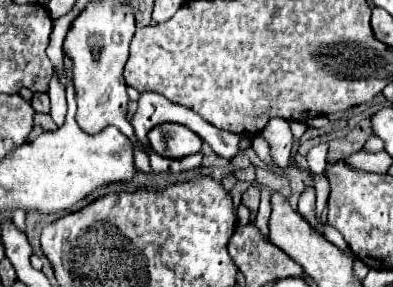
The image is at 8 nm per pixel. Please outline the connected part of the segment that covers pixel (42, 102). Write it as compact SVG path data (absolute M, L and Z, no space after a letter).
M33 93L31 105L39 113L49 113L49 95L47 93Z

